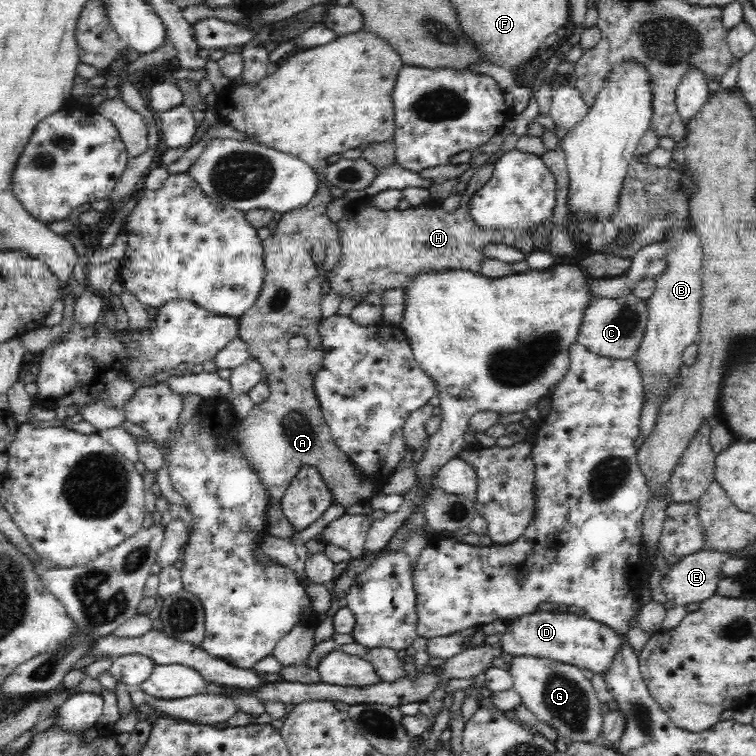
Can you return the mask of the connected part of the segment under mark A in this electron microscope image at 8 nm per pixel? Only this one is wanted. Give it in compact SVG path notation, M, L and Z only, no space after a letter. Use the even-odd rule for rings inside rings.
M319 179L316 192L306 206L280 216L274 232L262 241L264 281L258 299L237 317L239 337L249 346L252 358L263 366L266 381L260 381L249 392L255 407L234 428L226 430L218 442L229 448L236 442L237 450L250 462L250 467L269 496L267 532L280 539L292 537L298 532L285 518L281 499L303 466L316 468L332 493L334 505L347 508L369 501L380 492L376 482L362 479L355 472L350 457L335 443L312 386L314 374L320 370L325 353L317 331L321 324L318 320L323 298L320 288L341 256L337 226L326 213L328 204L334 199L326 181ZM316 242L328 246L327 258L319 267L312 262L310 251ZM298 335L304 336L307 344L293 351L288 343L291 337Z

